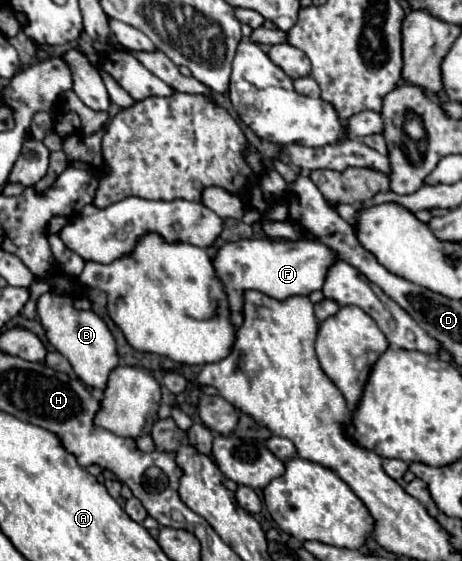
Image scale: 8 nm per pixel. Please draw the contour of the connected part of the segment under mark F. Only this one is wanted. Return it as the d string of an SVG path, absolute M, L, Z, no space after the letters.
M237 240L227 242L219 248L217 256L213 258L213 268L217 278L221 280L229 310L231 310L231 324L241 324L241 310L243 310L243 290L259 290L275 300L287 300L291 296L307 296L313 290L323 288L323 278L327 274L327 266L337 258L333 250L323 246L319 240Z

